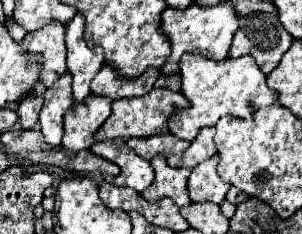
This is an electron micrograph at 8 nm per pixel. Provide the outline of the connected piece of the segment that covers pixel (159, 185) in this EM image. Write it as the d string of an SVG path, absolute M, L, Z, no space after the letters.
M164 155L154 157L152 167L156 171L156 177L148 189L142 191L146 201L158 201L162 197L170 197L178 207L188 205L190 197L186 191L186 181L190 177L190 171L184 167L170 167L166 163Z

